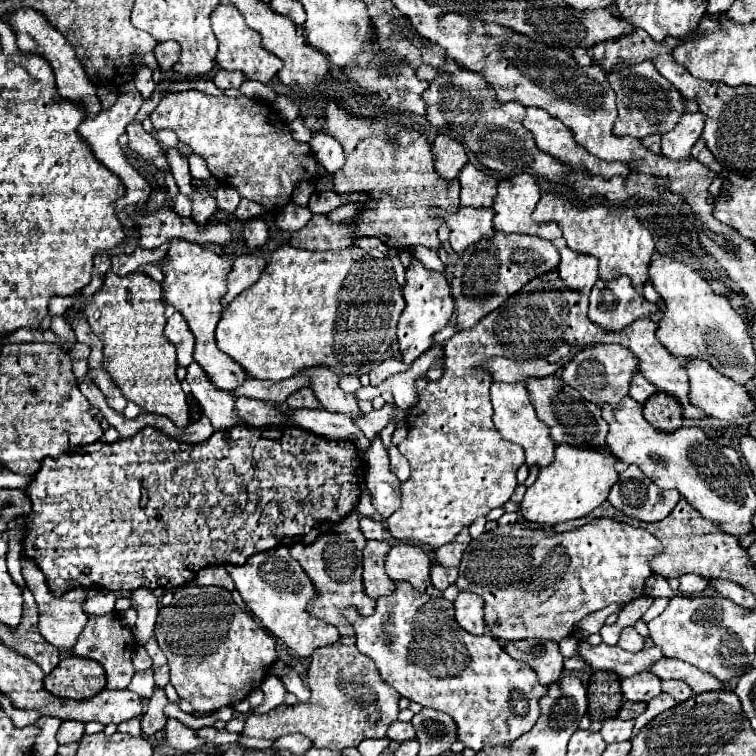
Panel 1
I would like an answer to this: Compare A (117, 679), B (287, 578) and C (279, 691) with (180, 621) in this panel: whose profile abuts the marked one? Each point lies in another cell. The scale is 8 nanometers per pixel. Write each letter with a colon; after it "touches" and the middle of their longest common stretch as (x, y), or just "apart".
A: apart
B: touches (261, 624)
C: touches (263, 679)

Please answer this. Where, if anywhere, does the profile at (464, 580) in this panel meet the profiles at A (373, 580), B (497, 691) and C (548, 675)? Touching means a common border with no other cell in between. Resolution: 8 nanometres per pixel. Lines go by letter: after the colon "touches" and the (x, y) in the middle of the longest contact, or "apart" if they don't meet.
A: apart
B: touches (494, 636)
C: touches (531, 638)

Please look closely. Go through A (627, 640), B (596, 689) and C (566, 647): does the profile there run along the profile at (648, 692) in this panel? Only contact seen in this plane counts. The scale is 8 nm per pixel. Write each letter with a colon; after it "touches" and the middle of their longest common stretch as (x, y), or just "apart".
A: apart
B: touches (620, 690)
C: apart

